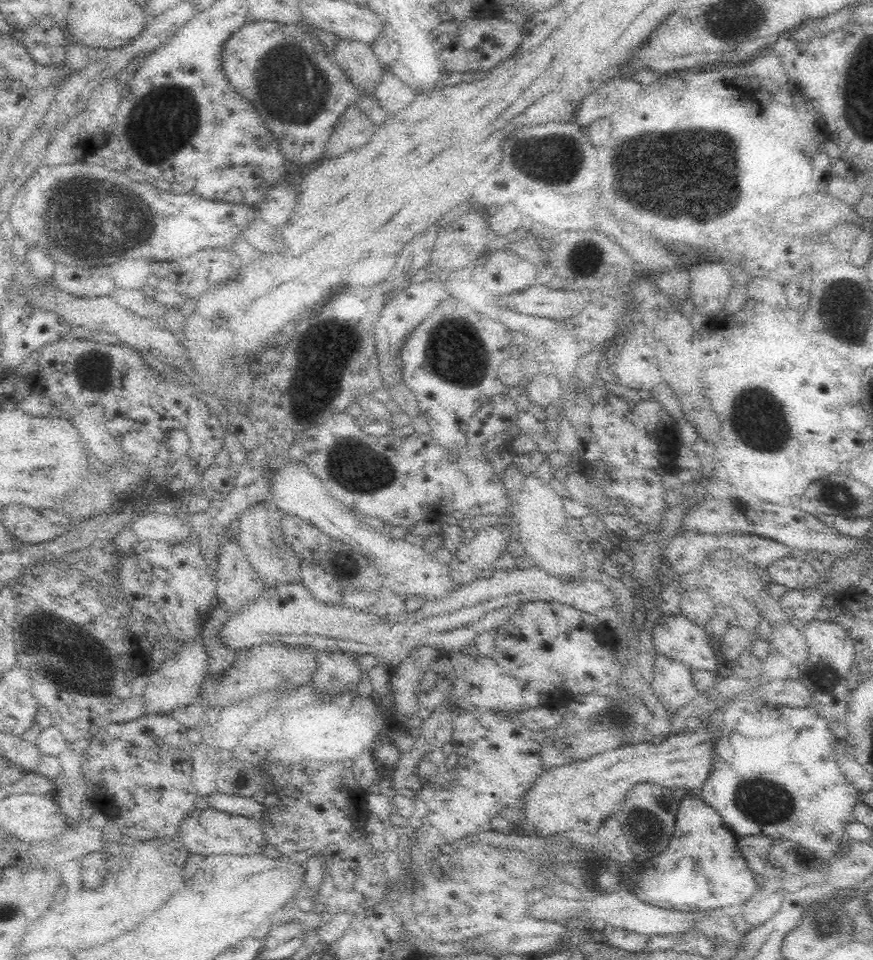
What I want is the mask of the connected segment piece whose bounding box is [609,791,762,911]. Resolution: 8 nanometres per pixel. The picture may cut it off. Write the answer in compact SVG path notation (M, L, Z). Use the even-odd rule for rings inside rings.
M689 791L678 806L675 831L668 846L651 862L639 861L630 872L611 879L609 883L630 891L639 901L677 911L708 910L744 903L753 896L762 881L749 869L735 837L736 834L724 826L714 808L706 804L698 793Z

